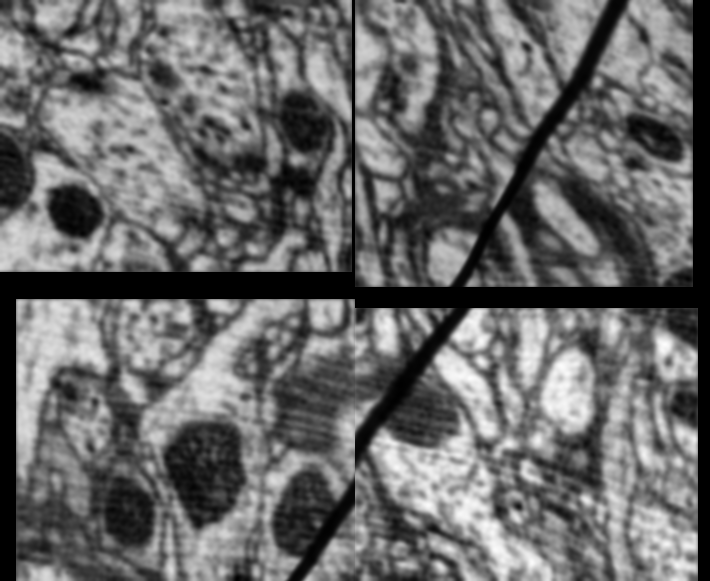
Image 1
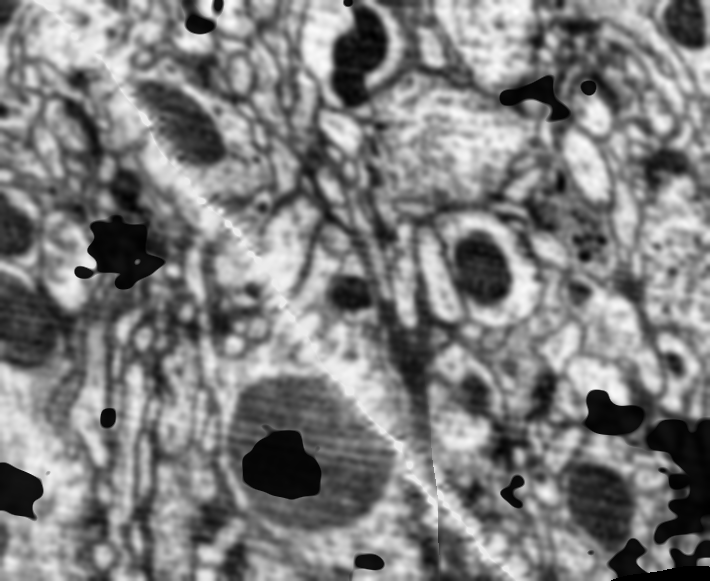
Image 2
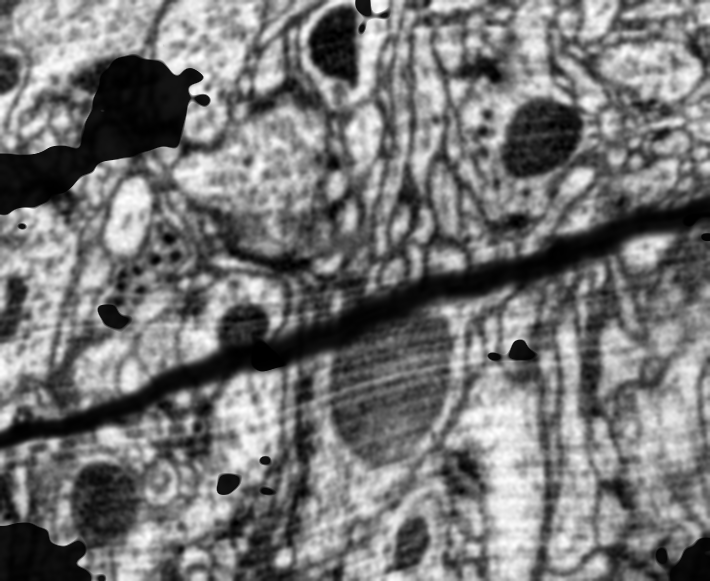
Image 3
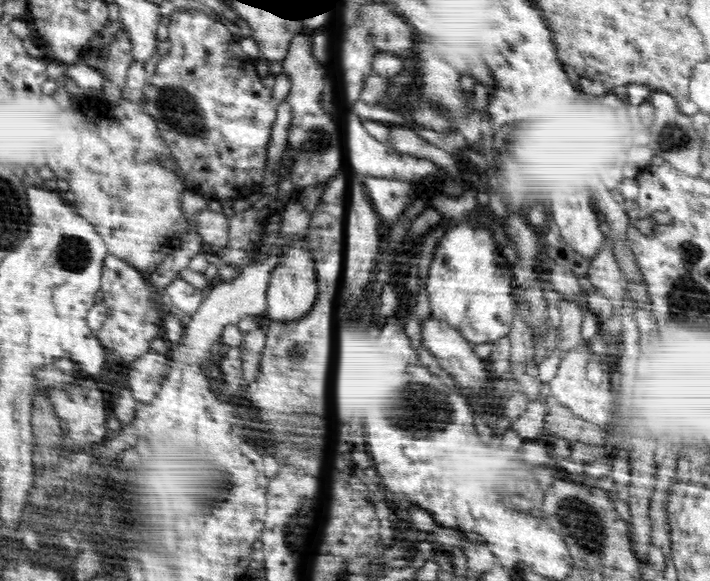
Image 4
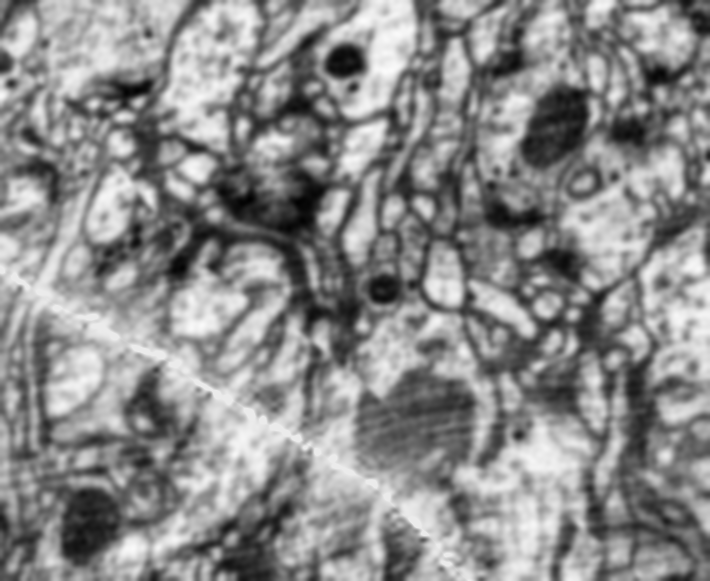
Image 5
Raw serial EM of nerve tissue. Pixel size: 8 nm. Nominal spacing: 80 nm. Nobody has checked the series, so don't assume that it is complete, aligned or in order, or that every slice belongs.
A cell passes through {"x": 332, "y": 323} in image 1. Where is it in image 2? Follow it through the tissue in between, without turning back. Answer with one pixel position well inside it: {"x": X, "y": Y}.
{"x": 289, "y": 234}

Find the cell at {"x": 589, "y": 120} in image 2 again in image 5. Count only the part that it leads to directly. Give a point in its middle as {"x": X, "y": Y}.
{"x": 121, "y": 144}

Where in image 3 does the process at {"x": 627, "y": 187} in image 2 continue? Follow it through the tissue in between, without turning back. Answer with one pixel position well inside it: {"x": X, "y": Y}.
{"x": 96, "y": 272}

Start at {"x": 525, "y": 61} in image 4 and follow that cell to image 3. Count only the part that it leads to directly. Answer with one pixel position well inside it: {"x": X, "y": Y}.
{"x": 207, "y": 31}

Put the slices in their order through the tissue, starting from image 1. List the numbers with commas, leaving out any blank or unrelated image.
1, 4, 5, 3, 2

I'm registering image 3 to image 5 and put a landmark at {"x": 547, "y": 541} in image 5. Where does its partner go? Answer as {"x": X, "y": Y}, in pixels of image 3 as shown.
{"x": 535, "y": 521}

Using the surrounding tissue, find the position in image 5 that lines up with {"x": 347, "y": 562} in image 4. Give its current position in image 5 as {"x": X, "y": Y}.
{"x": 303, "y": 571}

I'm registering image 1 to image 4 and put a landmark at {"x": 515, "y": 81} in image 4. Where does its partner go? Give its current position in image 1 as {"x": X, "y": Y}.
{"x": 519, "y": 96}

